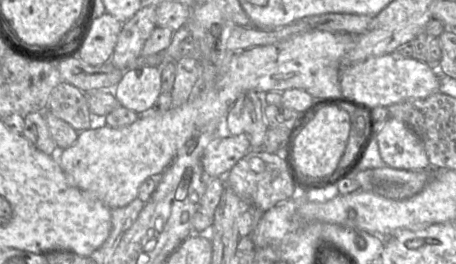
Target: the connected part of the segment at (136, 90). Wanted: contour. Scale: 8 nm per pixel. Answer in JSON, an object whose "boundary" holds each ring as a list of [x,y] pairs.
{"boundary":[[[152,66],[127,68],[112,91],[120,106],[144,115],[162,93],[161,68]]]}

